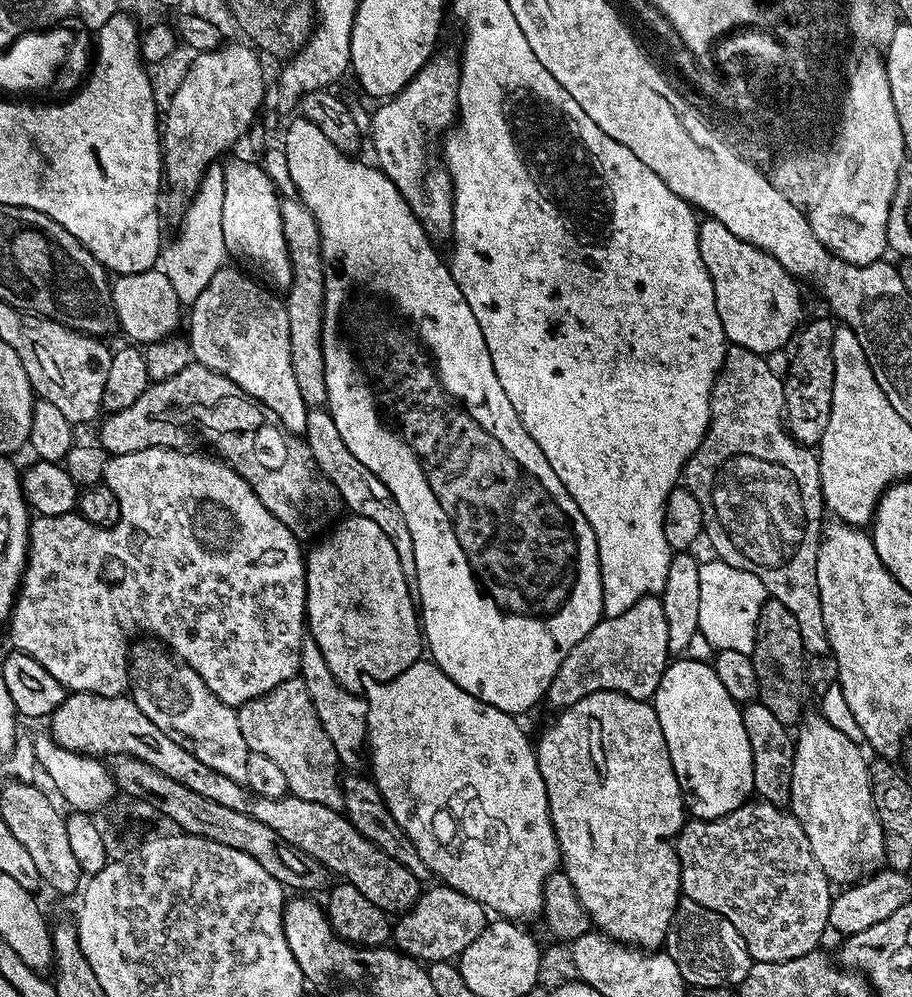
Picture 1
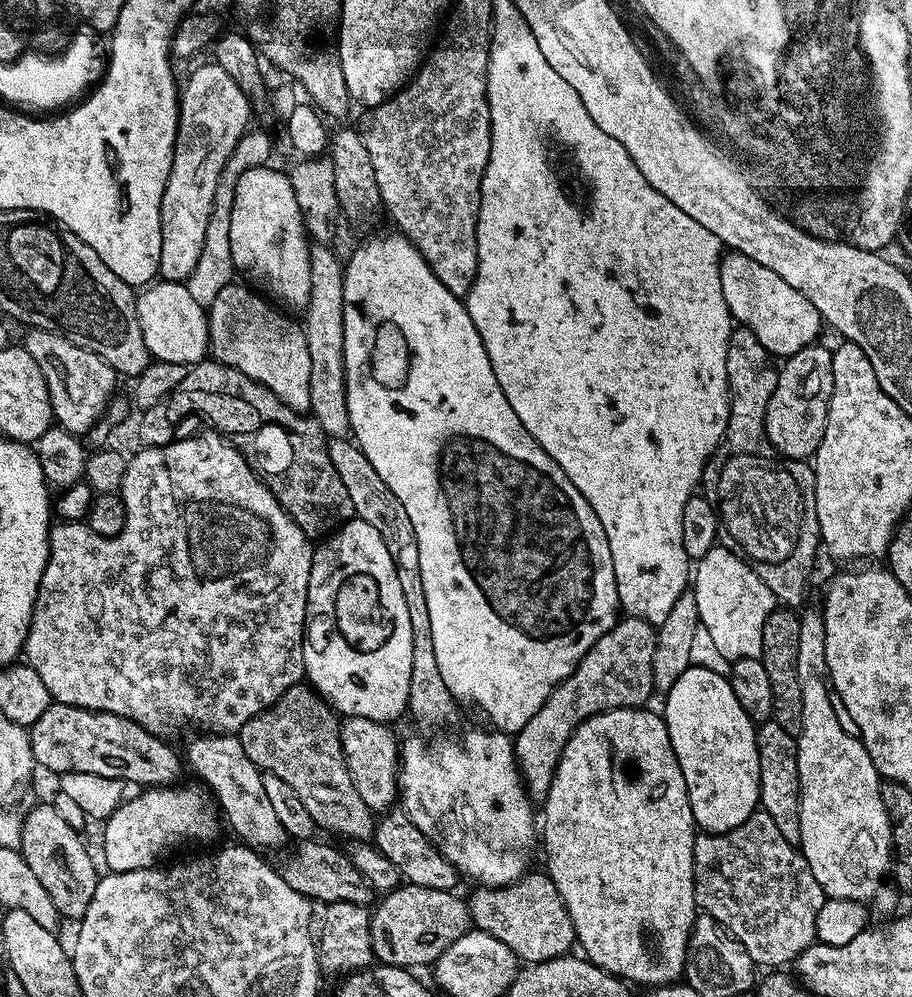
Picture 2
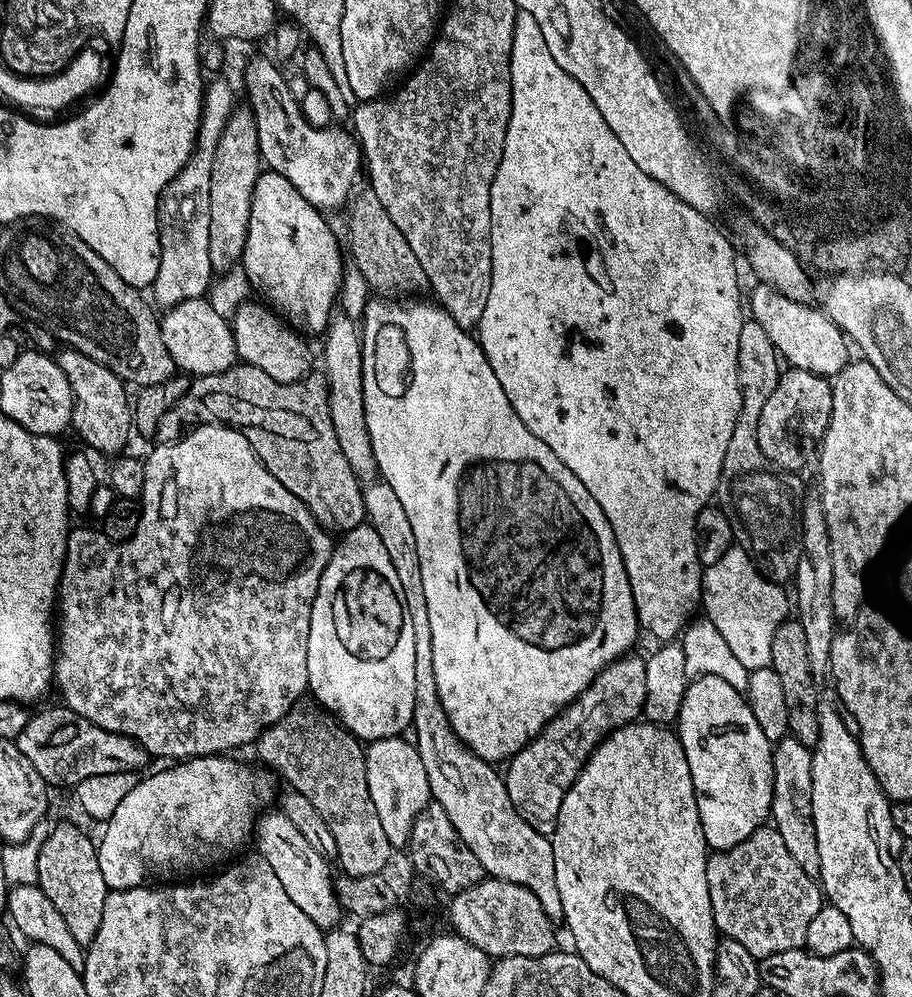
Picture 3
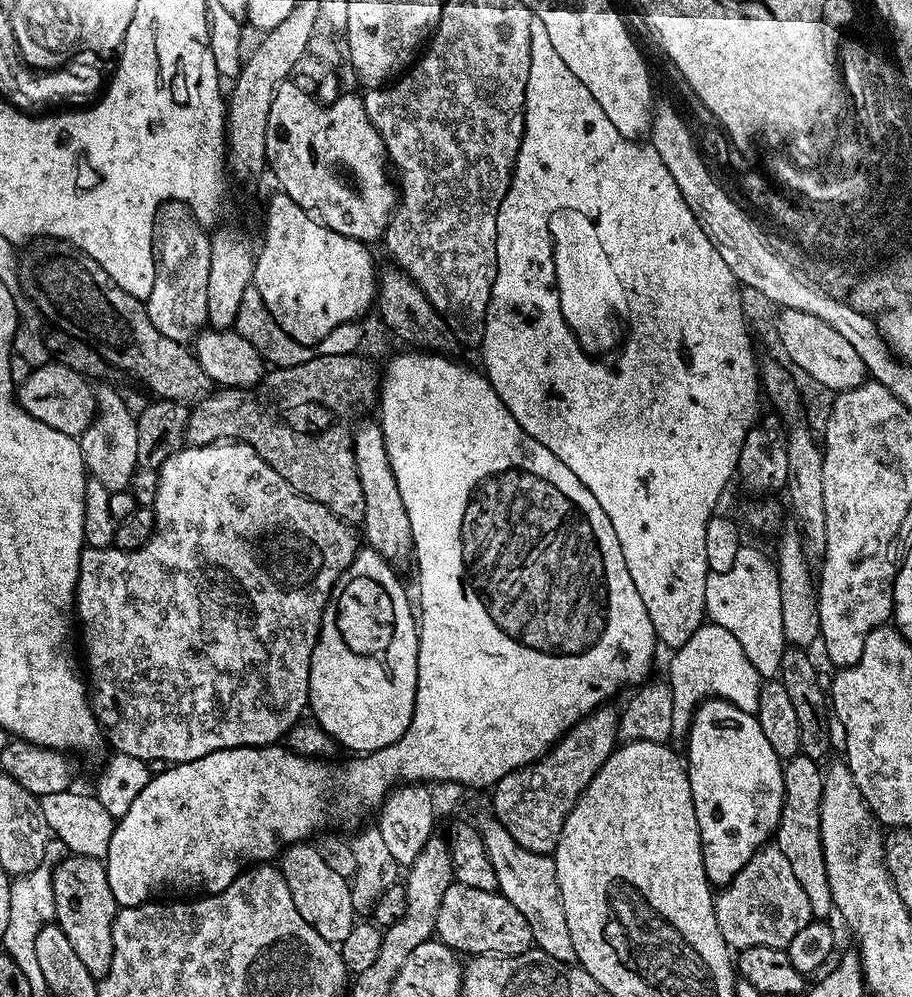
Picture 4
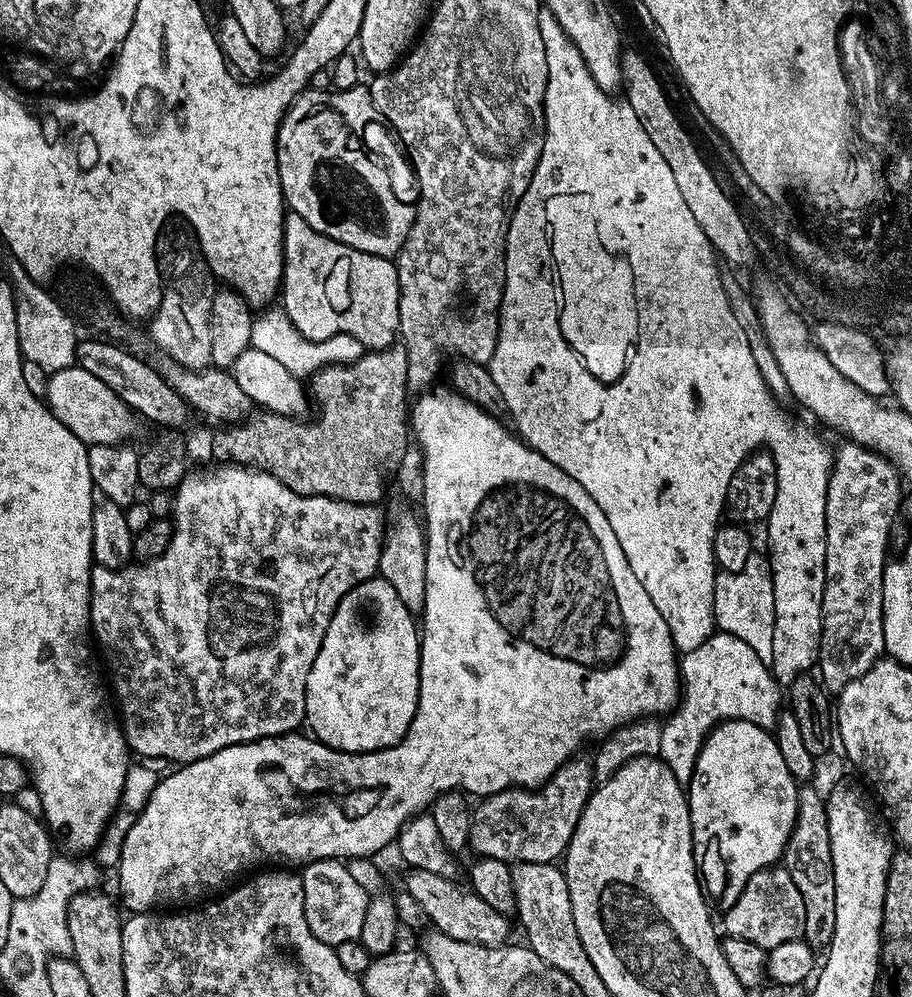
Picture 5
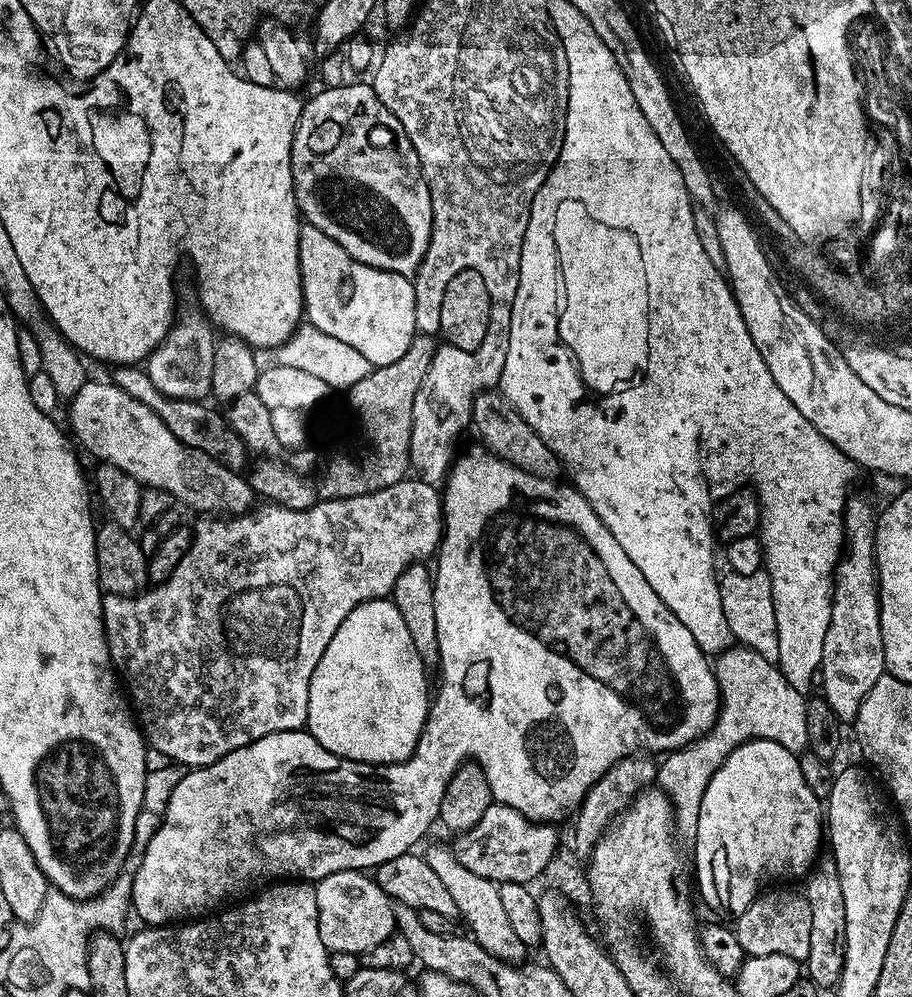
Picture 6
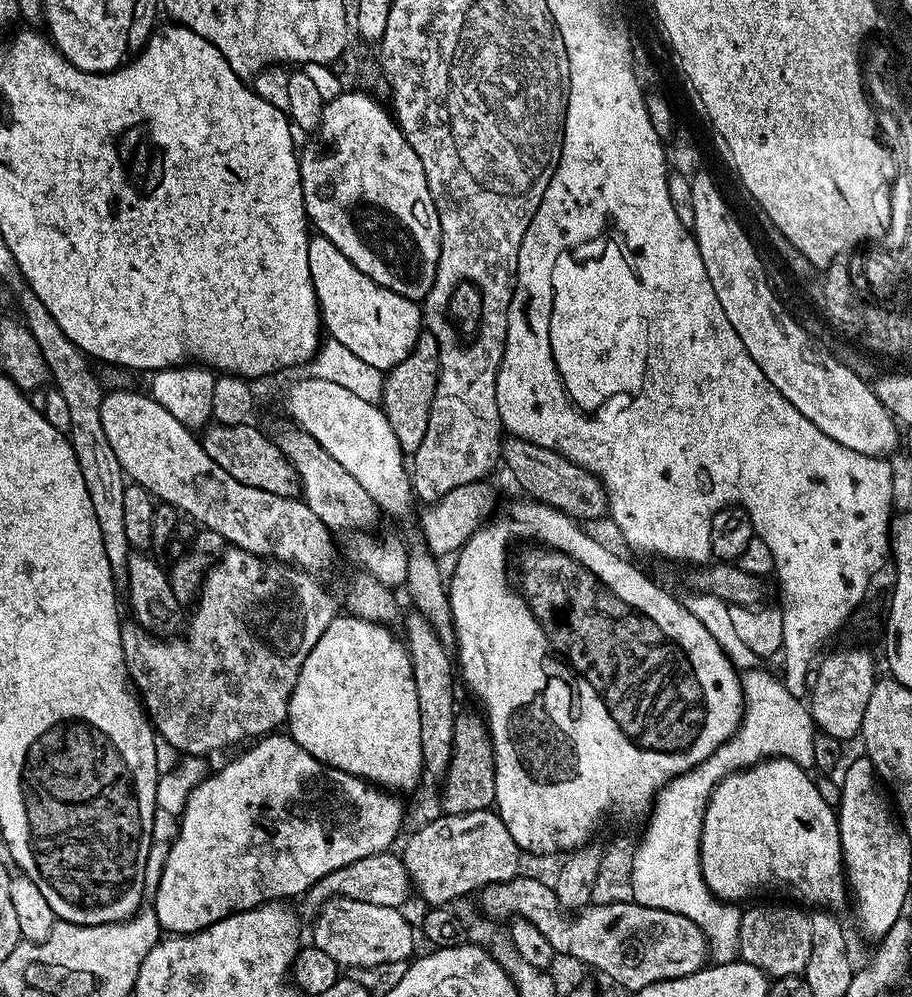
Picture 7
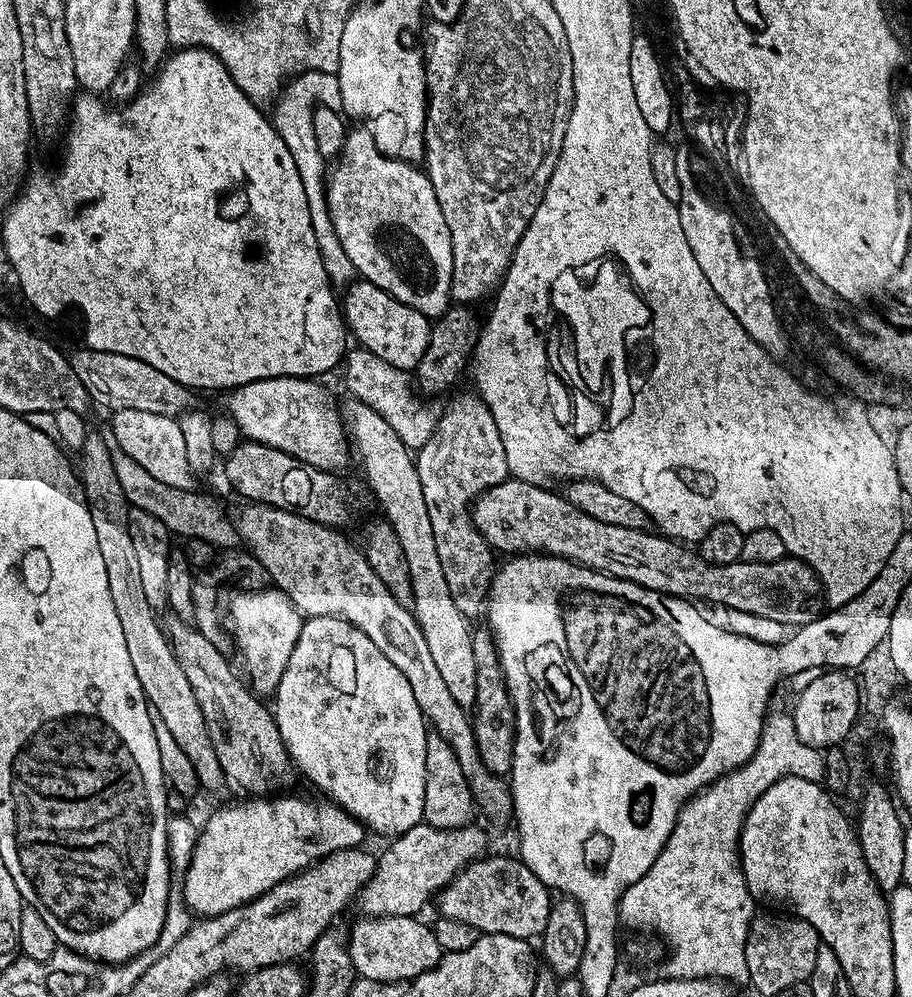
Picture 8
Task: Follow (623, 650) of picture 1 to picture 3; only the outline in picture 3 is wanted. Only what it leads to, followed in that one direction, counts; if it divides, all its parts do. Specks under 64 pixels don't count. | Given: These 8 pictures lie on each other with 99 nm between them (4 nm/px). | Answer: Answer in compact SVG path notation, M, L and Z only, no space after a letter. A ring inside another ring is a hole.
M636 655L621 656L613 664L603 668L590 682L586 691L578 694L578 698L571 700L525 748L518 750L515 756L507 761L508 772L505 771L503 777L506 790L510 794L510 802L514 802L518 814L522 814L522 818L534 830L551 834L556 829L556 819L558 810L562 806L562 798L566 798L570 786L583 770L584 763L588 761L588 755L607 738L608 733L641 719L646 700L646 666L645 657Z

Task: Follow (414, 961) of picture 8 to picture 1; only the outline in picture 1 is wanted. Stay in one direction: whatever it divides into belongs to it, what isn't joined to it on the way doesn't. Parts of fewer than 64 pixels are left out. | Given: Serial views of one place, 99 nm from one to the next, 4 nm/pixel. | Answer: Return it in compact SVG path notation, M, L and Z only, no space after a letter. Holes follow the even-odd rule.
M140 648L130 656L130 695L138 710L142 710L162 734L174 738L178 746L190 750L190 754L210 766L210 770L218 770L218 774L226 774L226 778L237 782L247 781L249 750L238 726L237 709L218 699L189 664L156 648Z

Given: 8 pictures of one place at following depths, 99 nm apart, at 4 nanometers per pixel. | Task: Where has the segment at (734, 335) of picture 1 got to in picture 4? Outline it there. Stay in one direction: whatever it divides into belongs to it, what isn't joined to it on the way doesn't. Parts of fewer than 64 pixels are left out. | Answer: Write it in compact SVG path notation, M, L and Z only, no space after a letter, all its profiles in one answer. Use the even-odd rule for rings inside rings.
M783 309L776 317L779 337L786 348L786 354L793 365L801 368L812 380L817 380L824 388L856 388L865 383L866 373L862 358L858 358L854 346L834 330L834 326L826 326L822 318L814 318L814 314L806 314L802 310Z

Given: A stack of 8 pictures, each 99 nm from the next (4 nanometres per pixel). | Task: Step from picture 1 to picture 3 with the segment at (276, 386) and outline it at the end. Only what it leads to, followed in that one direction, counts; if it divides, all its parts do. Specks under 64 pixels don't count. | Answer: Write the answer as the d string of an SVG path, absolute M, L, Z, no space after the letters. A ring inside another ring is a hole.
M245 302L230 317L236 355L243 363L266 370L279 384L293 384L313 371L312 352L303 335L285 322L267 303Z

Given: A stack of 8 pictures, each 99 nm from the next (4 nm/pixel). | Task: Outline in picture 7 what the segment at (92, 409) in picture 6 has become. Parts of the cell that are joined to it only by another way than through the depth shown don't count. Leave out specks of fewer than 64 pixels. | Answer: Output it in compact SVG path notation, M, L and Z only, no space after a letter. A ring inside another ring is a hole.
M108 392L100 406L102 414L102 430L106 430L106 442L110 442L110 450L118 457L125 477L131 483L140 484L157 501L172 504L178 513L191 518L197 525L205 524L207 531L213 536L221 536L233 548L241 548L261 558L275 557L279 563L295 566L305 572L320 574L323 568L332 564L336 556L336 544L333 533L306 506L303 499L295 495L279 496L269 494L266 490L258 490L254 486L242 486L232 478L226 470L214 462L203 449L197 433L186 427L170 410L158 406L151 395L140 392Z

